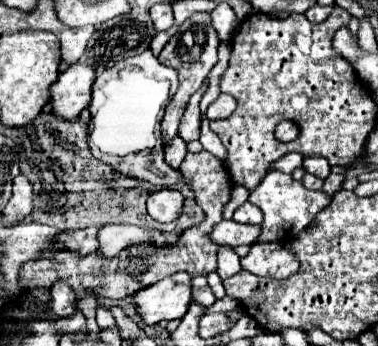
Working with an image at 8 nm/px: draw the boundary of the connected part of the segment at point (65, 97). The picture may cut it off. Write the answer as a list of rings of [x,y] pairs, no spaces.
[[[85,62],[71,64],[65,72],[61,72],[51,88],[53,114],[67,122],[75,120],[89,106],[93,80],[95,70]]]

